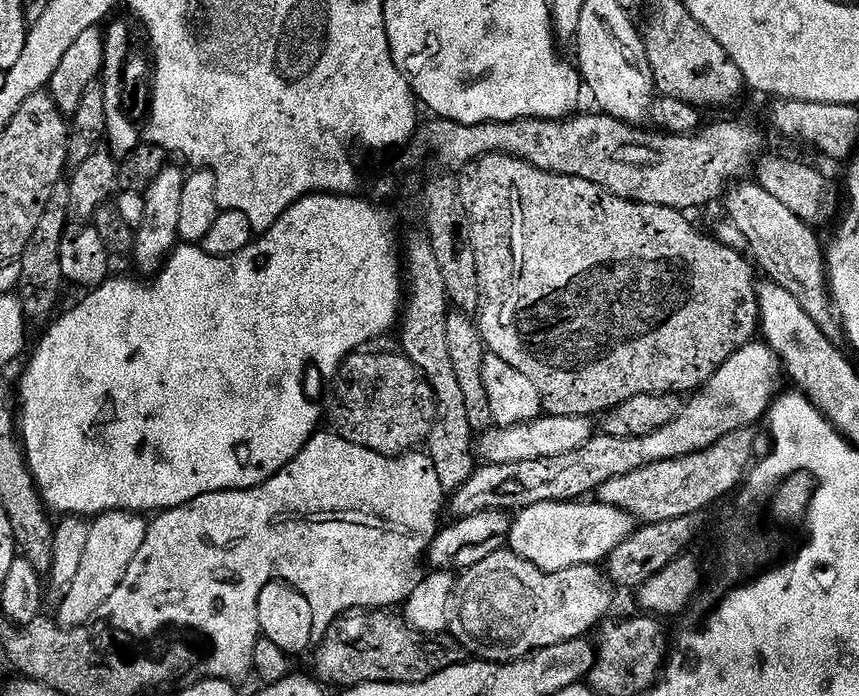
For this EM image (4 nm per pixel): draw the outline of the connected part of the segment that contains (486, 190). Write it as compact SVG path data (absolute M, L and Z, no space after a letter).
M483 156L481 160L477 160L475 164L467 164L458 176L460 193L462 194L462 206L466 206L466 214L470 218L470 238L472 239L472 249L474 250L474 258L478 262L478 282L480 283L480 311L478 313L478 327L480 329L480 337L484 339L484 347L491 355L502 358L502 362L514 366L514 370L518 370L521 374L526 374L526 378L530 378L540 395L540 407L549 416L587 416L589 418L599 417L601 414L609 412L611 408L617 408L622 402L626 402L630 398L634 398L638 394L662 394L663 392L674 392L677 394L691 394L700 388L706 382L710 382L710 378L714 378L714 374L722 365L733 356L742 346L753 343L754 337L757 335L760 326L760 304L756 301L758 291L758 279L752 273L753 265L749 259L742 255L737 249L728 248L720 243L719 239L703 236L690 221L687 220L683 211L675 208L663 208L662 206L654 206L653 204L635 204L629 200L618 198L614 194L610 194L606 190L602 190L602 186L594 186L594 182L586 182L582 178L570 178L562 174L554 174L546 170L538 170L534 166L530 166L521 160L515 160L513 156Z

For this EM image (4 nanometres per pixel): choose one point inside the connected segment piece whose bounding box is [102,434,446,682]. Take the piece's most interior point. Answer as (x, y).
(344, 525)

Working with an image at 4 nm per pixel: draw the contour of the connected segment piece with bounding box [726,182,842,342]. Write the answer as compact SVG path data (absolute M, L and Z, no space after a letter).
M736 182L727 189L727 219L744 236L744 242L751 259L764 270L767 279L773 284L790 290L798 300L798 306L810 314L816 327L833 342L842 336L842 324L832 302L832 293L826 271L826 252L822 240L812 233L811 223L805 223L789 207L782 206L769 191L757 182Z

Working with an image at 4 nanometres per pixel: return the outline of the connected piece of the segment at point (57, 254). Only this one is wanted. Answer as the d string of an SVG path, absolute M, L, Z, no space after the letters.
M61 178L54 184L37 229L26 244L26 250L19 258L20 283L18 295L23 302L24 315L27 319L44 320L56 308L60 298L64 279L61 274L61 240L62 234L70 223L70 184L69 179Z

